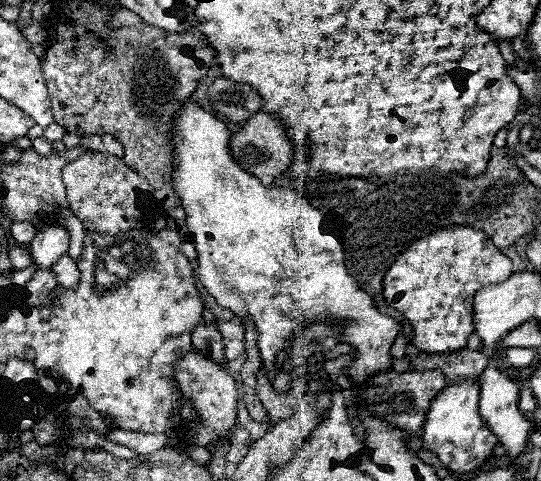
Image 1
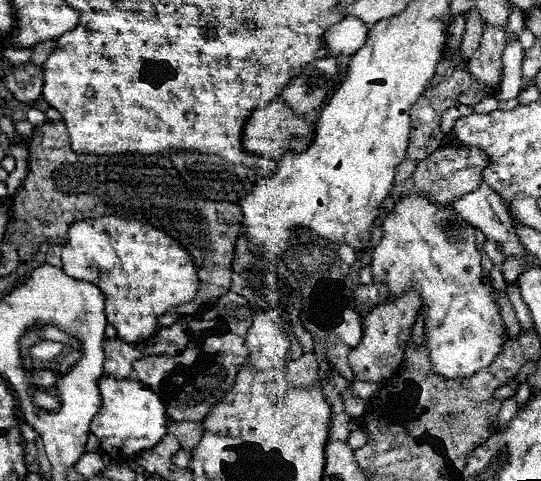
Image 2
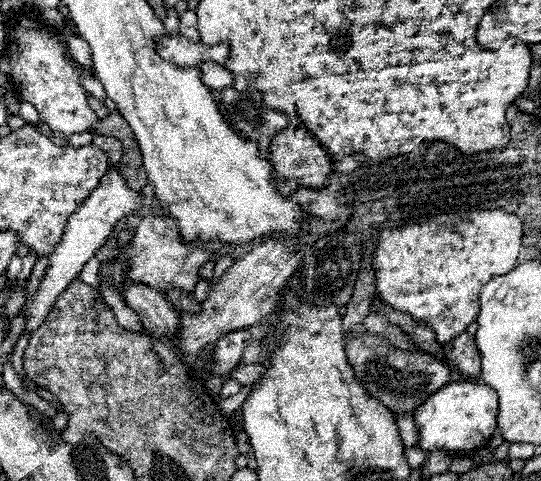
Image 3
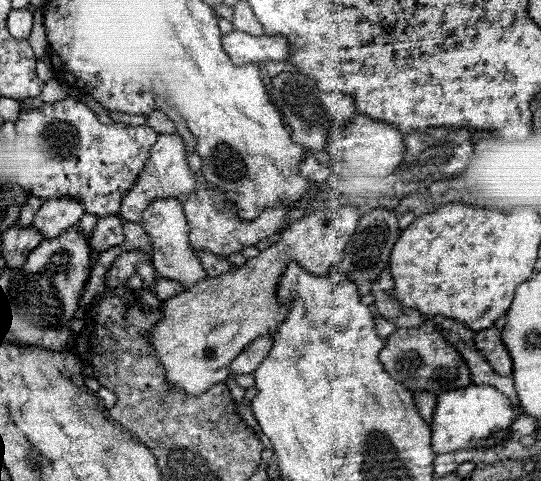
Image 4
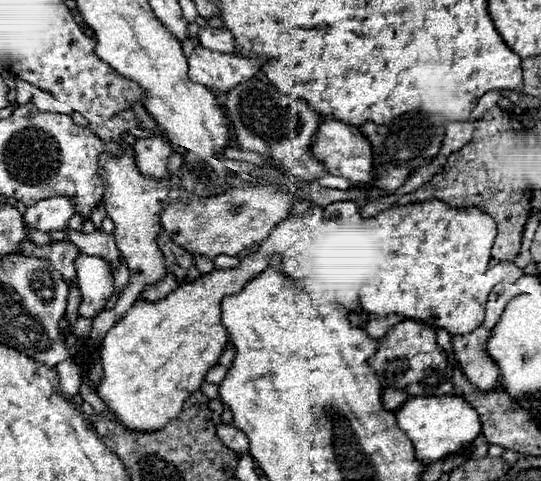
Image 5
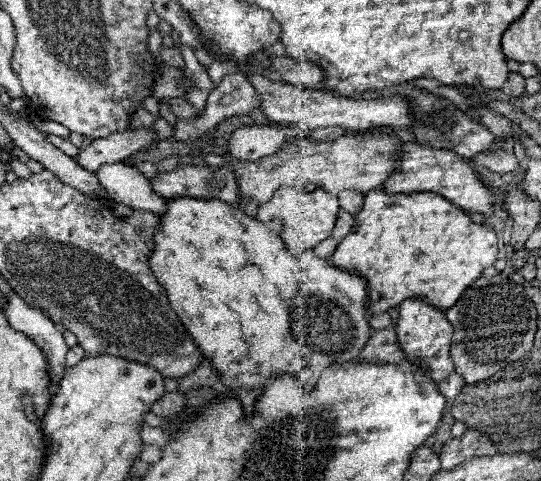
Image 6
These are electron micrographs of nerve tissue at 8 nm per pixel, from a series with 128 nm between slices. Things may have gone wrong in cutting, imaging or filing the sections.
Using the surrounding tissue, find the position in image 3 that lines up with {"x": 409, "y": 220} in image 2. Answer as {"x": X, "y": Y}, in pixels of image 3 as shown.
{"x": 151, "y": 252}

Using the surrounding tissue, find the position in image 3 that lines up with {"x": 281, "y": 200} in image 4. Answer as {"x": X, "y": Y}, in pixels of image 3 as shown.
{"x": 237, "y": 217}

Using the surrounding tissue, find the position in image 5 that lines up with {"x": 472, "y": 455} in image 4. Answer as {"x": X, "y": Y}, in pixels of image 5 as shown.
{"x": 449, "y": 465}

